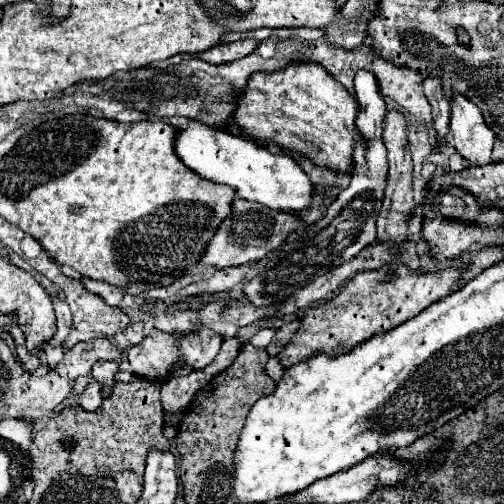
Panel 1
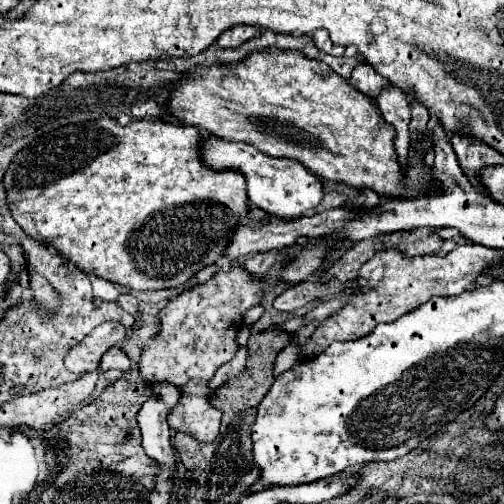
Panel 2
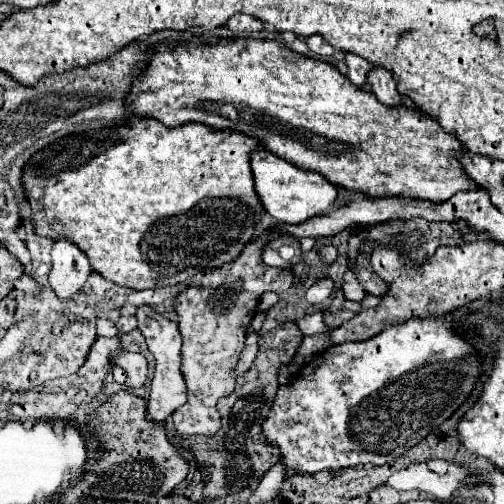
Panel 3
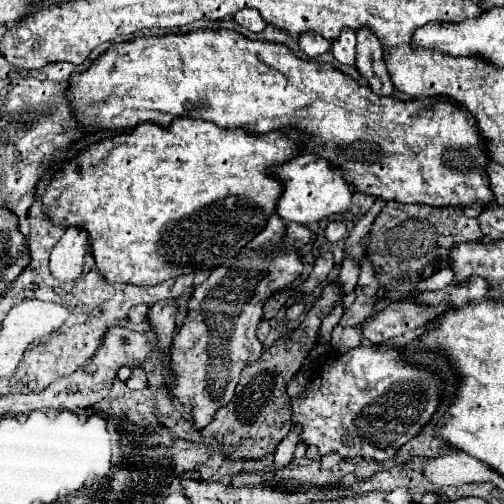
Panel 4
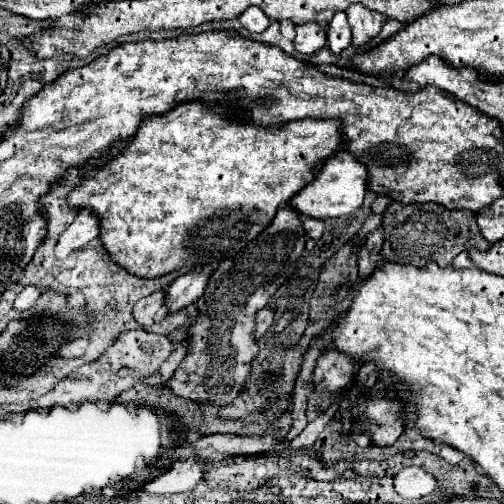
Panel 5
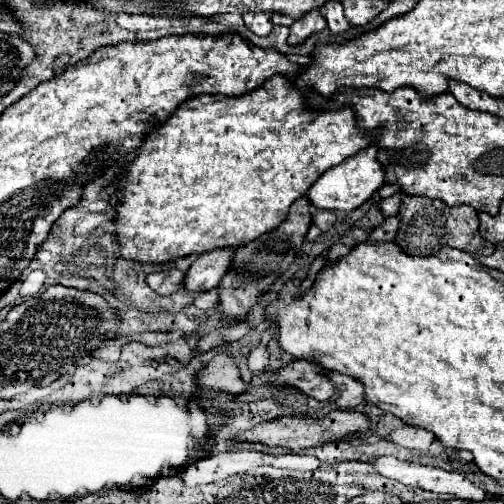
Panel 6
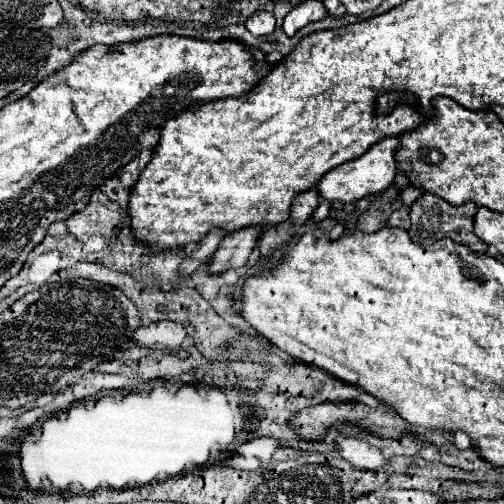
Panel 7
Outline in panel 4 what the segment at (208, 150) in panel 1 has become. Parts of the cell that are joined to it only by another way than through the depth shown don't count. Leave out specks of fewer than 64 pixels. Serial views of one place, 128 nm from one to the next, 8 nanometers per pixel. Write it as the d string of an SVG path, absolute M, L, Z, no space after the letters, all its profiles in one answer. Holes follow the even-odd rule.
M300 154L294 160L286 162L282 168L276 168L274 172L284 182L284 194L280 196L276 212L286 222L292 220L310 226L332 214L344 214L352 204L354 188L344 178L344 170L332 166L332 162L324 160L322 156Z

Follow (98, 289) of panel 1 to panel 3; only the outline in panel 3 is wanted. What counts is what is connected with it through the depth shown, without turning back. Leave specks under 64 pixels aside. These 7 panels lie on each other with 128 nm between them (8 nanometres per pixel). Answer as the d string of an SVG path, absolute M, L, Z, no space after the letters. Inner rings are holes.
M140 306L136 312L136 318L138 318L138 328L140 328L142 336L146 338L146 344L156 358L152 392L150 392L150 400L148 400L148 418L162 424L178 406L182 406L186 402L186 384L184 384L184 378L180 376L180 346L182 346L180 330L178 330L176 322L166 320L160 312L156 312L150 306Z

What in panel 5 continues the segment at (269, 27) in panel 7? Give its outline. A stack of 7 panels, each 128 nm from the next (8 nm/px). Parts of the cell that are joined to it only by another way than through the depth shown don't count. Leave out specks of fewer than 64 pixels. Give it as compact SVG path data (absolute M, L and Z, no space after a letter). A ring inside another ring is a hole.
M250 6L238 20L248 32L264 32L270 26L270 18L256 6Z

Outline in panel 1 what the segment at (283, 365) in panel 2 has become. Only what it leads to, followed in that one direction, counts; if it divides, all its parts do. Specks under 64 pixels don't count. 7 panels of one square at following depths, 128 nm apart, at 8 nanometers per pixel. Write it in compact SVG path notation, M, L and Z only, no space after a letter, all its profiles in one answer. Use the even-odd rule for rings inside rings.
M274 356L274 358L270 358L270 360L268 360L268 364L266 364L266 372L268 372L268 376L270 376L274 382L278 382L278 380L282 378L284 368L282 368L282 364L280 364L280 358L278 358L278 356Z

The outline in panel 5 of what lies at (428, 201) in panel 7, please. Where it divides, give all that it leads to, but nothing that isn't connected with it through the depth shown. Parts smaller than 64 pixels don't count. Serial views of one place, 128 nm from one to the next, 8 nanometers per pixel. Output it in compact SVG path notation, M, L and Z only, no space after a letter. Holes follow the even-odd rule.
M390 202L384 212L382 222L384 234L384 260L398 262L398 264L412 264L412 266L426 266L430 262L438 262L440 266L450 266L450 262L466 250L480 250L486 252L492 244L484 240L478 230L476 214L472 210L448 210L440 204L426 202L426 204L402 204Z

